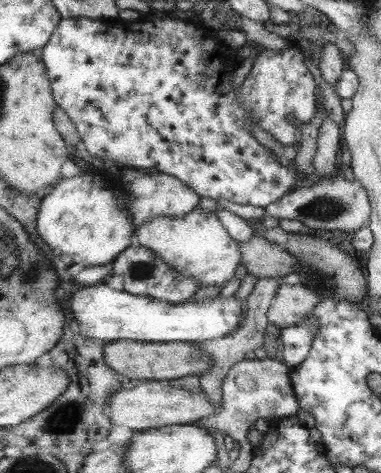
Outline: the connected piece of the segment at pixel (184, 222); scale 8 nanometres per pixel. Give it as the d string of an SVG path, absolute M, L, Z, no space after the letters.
M198 207L182 216L159 216L147 220L147 222L143 222L143 224L134 228L134 237L138 239L139 245L154 251L163 262L169 264L181 274L191 276L191 278L197 280L197 287L199 288L213 285L213 287L221 289L225 283L233 278L233 272L237 269L239 259L241 259L239 250L237 250L237 242L231 239L231 236L225 231L215 213Z

